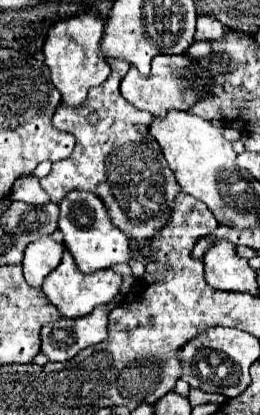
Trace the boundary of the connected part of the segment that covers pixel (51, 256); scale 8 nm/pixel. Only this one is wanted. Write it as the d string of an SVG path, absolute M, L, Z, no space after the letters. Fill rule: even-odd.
M43 236L29 242L21 264L27 284L31 284L33 288L41 288L47 274L53 272L55 266L59 266L61 256L63 256L63 244L55 242L51 236Z

